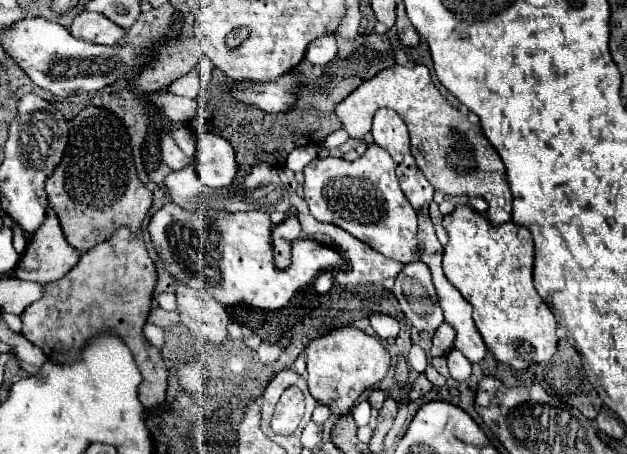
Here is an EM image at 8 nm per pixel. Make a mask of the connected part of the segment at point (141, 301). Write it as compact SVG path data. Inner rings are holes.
M126 225L118 227L110 239L82 253L80 263L68 275L54 283L48 283L40 301L24 309L24 313L20 315L22 335L30 343L38 345L50 361L70 363L80 355L80 347L84 347L84 343L92 335L102 329L112 329L114 333L122 335L126 345L132 349L138 369L142 371L144 381L138 389L138 397L144 407L156 407L166 399L166 377L170 372L175 374L186 391L202 391L208 381L204 363L181 363L173 370L170 363L162 361L162 353L152 347L142 333L142 327L150 313L154 285L156 269L146 253L146 245L140 233L132 233Z

